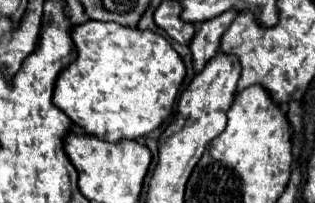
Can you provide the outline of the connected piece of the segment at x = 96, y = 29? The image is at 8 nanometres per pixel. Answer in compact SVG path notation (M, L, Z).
M88 20L86 24L74 26L72 38L78 58L58 76L54 88L54 104L64 110L76 126L84 128L86 134L92 134L106 142L142 140L150 132L158 130L162 122L172 116L178 90L186 76L186 66L182 56L170 46L164 36L150 30L124 28L120 24Z

